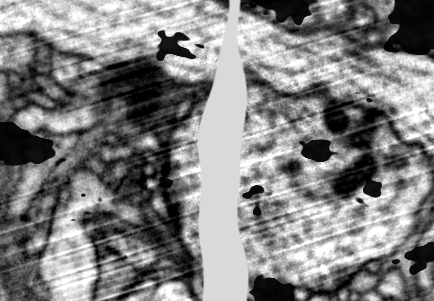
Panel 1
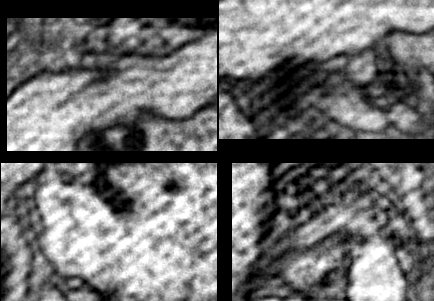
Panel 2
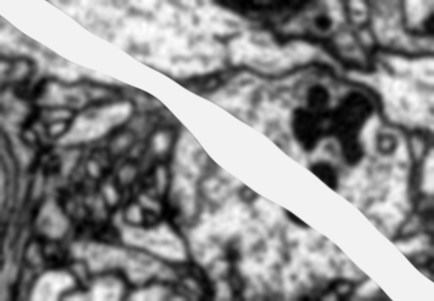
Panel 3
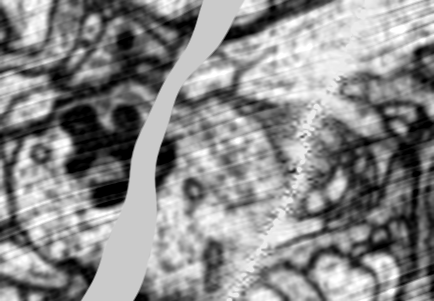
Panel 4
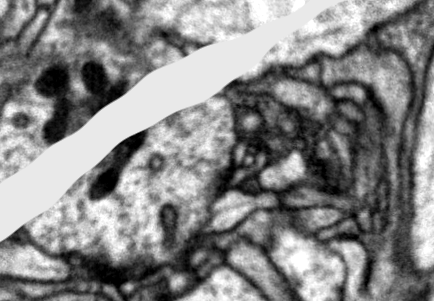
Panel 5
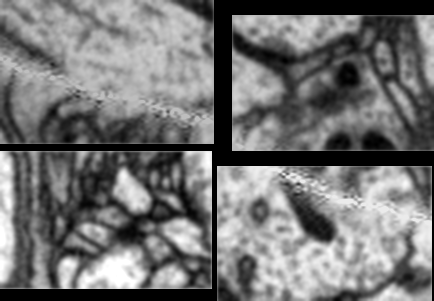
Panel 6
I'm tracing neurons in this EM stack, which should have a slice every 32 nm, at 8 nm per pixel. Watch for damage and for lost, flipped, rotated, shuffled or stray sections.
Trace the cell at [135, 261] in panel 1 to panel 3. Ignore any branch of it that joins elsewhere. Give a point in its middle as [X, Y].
[141, 269]

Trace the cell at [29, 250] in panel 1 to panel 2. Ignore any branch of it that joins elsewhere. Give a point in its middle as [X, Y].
[408, 263]

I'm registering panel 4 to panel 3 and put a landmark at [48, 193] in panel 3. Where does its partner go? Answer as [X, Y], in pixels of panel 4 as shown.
[397, 190]

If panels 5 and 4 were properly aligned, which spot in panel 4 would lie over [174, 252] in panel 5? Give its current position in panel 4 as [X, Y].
[219, 289]

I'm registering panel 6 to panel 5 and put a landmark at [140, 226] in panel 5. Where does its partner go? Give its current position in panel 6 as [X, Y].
[276, 275]

